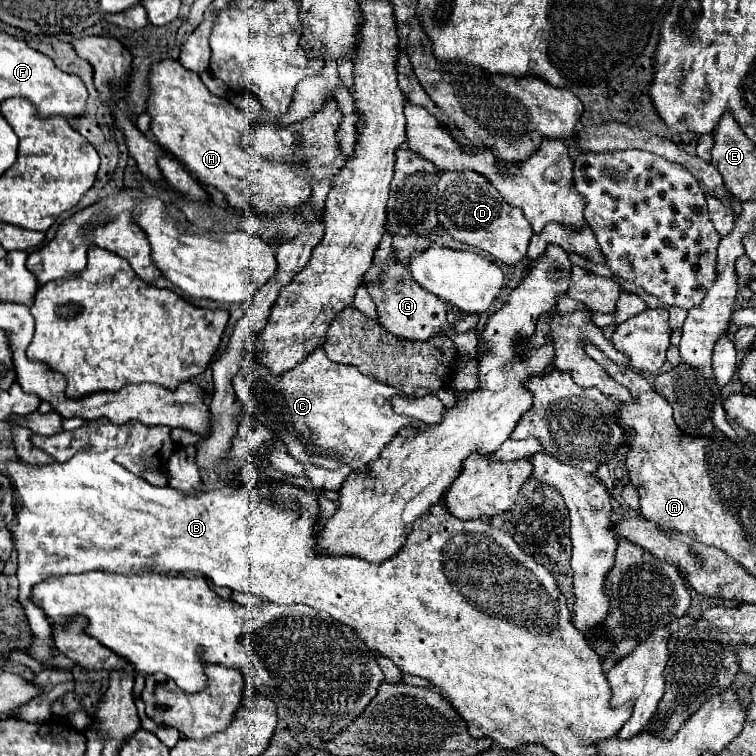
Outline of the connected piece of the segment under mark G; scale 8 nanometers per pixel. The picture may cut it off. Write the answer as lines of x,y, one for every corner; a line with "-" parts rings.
386,232
382,242
376,248
374,254
374,264
370,270
364,274
364,286
366,287
376,308
380,314
382,326
400,338
406,340
432,340
438,334
448,332
448,318
446,318
446,302
440,300
438,296
426,292
420,284
414,282
410,272
404,266
398,266
396,254
392,248
392,236

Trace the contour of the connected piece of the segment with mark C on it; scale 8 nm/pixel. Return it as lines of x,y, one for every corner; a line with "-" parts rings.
316,346
298,364
298,368
292,368
284,374
274,374
258,362
250,362
250,366
246,366
234,380
234,394
242,404
242,412
252,414
260,424
272,430
274,438
286,444
294,460
298,460
300,464
314,464
328,470
336,470
344,464
350,466
354,472
364,470
368,462
380,456
382,448
398,434
400,428
418,426
414,418
406,418
394,412
390,398
402,394
400,390
364,376
356,366
344,366
332,362
322,346

